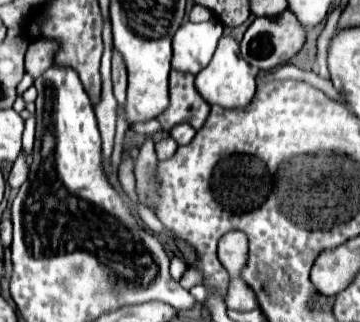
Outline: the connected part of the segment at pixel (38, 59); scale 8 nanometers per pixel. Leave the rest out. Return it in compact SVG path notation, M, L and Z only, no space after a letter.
M31 41L25 53L25 71L37 79L51 67L51 57L57 51L55 41Z

